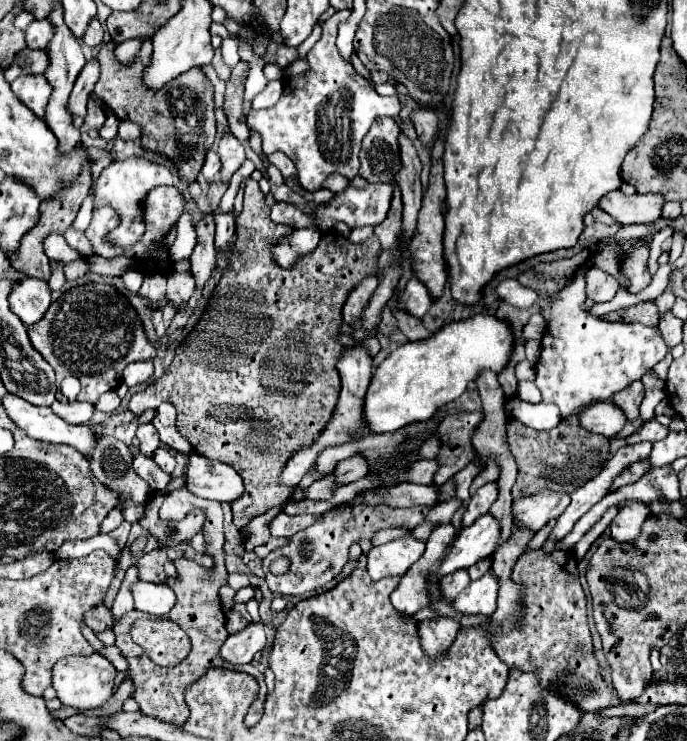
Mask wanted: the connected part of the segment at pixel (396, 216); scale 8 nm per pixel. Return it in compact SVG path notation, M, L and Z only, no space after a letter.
M398 185L394 187L394 197L392 197L392 207L388 211L388 217L374 227L376 237L382 243L382 249L392 249L398 241L400 235L400 223L402 223L402 193L398 193Z

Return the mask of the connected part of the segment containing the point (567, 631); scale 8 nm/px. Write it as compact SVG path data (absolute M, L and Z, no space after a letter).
M554 551L550 555L542 553L524 553L518 563L514 565L512 579L516 583L522 583L526 587L526 599L524 599L524 625L520 631L514 629L514 617L507 617L502 627L496 629L492 641L498 657L508 667L518 667L522 671L538 671L540 681L544 685L554 685L556 689L562 689L562 693L572 699L582 711L596 713L598 709L618 705L618 697L614 689L608 689L602 681L598 661L594 657L592 639L588 631L588 619L586 619L586 595L580 585L578 577L578 561L574 553L570 551Z

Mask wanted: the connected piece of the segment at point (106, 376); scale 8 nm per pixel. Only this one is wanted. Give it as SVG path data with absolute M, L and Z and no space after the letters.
M100 283L68 289L50 305L42 321L28 327L28 337L34 349L56 371L58 385L66 375L76 375L82 383L82 393L76 399L92 405L102 393L118 387L122 369L128 363L150 361L156 355L156 349L148 343L142 321L130 301L114 287Z

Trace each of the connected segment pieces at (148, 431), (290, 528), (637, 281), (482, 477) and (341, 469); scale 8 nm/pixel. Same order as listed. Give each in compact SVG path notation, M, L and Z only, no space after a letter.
M152 423L148 425L140 425L136 431L136 437L140 441L140 453L146 453L146 457L154 457L154 451L162 445L158 431Z
M278 513L272 521L270 521L270 533L276 535L276 537L292 537L296 535L298 531L310 527L312 523L320 521L324 515L296 515L296 517L290 517L286 513Z
M636 249L630 253L630 257L626 257L626 261L622 261L622 273L626 273L630 287L630 293L640 293L642 289L646 289L650 285L650 273L648 273L648 251L644 249Z
M487 459L485 469L478 473L469 488L470 495L473 496L482 485L488 482L496 482L499 474L500 467L498 467L496 461Z
M354 453L352 457L340 461L336 465L336 471L334 473L336 473L336 481L340 485L358 481L358 479L362 479L368 473L368 459L366 459L364 453Z

